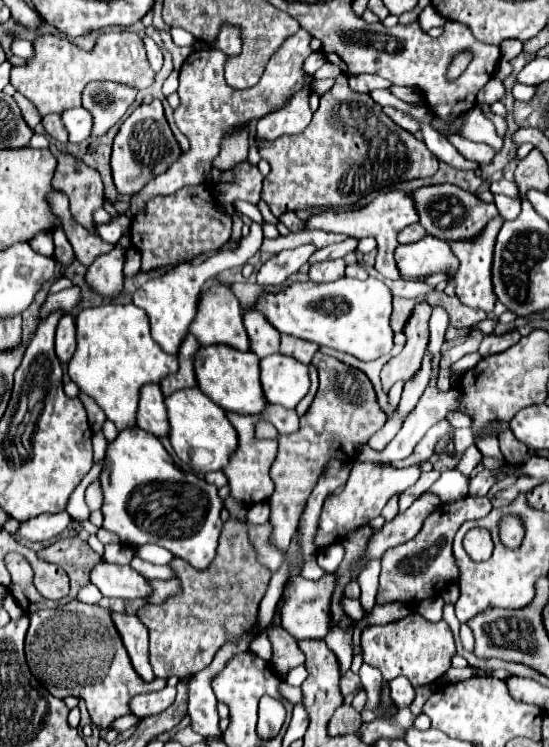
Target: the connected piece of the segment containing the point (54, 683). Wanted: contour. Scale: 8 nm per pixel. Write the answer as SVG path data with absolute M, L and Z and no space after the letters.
M74 600L68 604L60 604L54 610L38 610L34 614L30 614L30 628L26 634L24 650L26 650L28 666L30 666L32 674L38 678L38 682L42 682L42 686L46 686L46 690L60 700L64 700L66 696L76 696L76 698L84 700L86 708L90 712L92 724L96 724L98 728L106 728L112 720L116 720L124 714L130 714L128 702L136 694L156 692L166 686L164 678L156 678L154 682L148 684L148 682L142 682L142 678L138 674L134 674L128 652L126 652L126 648L120 640L120 634L112 622L112 610L102 608L98 604L84 604L84 602Z

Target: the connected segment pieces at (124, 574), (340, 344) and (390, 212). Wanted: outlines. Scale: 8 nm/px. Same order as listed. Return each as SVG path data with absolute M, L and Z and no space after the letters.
M102 562L90 570L90 582L102 592L102 596L108 598L144 600L146 596L150 596L148 580L142 578L136 570L130 570L130 566Z
M338 278L334 282L294 282L280 292L262 292L254 304L242 306L242 310L260 312L280 334L290 334L294 338L302 338L308 342L316 342L318 346L328 346L338 352L352 354L360 360L376 360L388 354L394 346L394 332L390 330L390 314L392 314L392 294L388 286L378 278L356 280L356 278Z
M390 190L386 194L380 194L378 198L374 198L368 206L358 208L358 210L326 210L320 214L314 214L312 218L306 220L304 230L324 230L324 232L334 232L334 234L346 234L346 236L354 236L354 238L364 238L364 236L372 236L378 242L378 256L376 256L376 272L380 272L384 278L392 278L398 280L400 272L396 268L394 262L394 248L398 246L398 232L404 230L410 224L418 222L418 212L414 206L414 198L412 192L406 190Z

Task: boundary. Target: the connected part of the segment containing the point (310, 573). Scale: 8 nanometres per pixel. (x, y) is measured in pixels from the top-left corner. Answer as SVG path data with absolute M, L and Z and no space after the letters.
M307 562L305 563L301 576L310 580L318 580L318 578L322 578L326 572L316 564L316 562Z

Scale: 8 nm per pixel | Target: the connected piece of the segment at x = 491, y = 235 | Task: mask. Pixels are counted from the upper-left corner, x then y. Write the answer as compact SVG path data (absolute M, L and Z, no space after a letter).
M494 218L484 232L476 238L476 240L464 240L464 242L450 242L450 248L454 250L456 258L460 260L460 268L458 274L454 276L454 286L456 286L456 296L462 304L470 306L470 308L482 308L484 312L492 312L496 296L494 296L494 288L492 288L492 278L490 278L490 268L492 268L492 250L494 250L494 242L496 242L496 234L502 226L502 218Z

